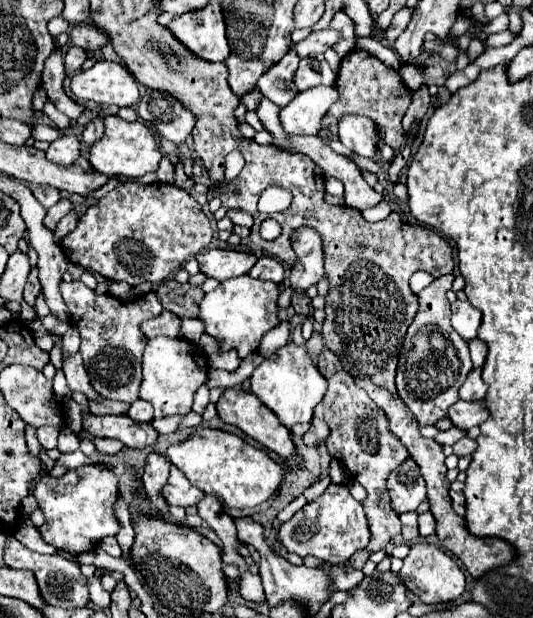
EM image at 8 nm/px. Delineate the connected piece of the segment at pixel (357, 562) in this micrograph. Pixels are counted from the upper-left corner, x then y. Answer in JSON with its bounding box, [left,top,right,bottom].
[315,350,409,568]

